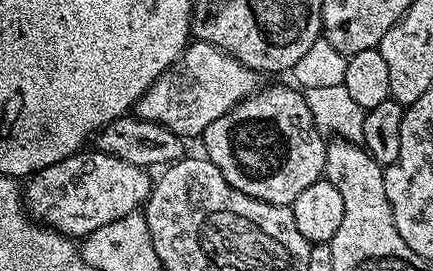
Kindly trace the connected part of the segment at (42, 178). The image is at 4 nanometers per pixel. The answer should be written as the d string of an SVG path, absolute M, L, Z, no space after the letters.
M83 151L68 155L68 159L60 159L60 163L52 163L52 167L44 167L39 173L34 173L25 182L23 186L23 200L28 210L29 216L35 222L41 223L47 229L55 229L58 233L63 233L65 237L71 239L85 239L90 233L94 233L100 227L104 227L108 223L112 223L116 219L126 217L130 213L137 213L145 206L147 199L150 198L150 190L152 188L152 177L149 177L147 170L141 165L133 165L132 163L124 163L124 159L116 159L112 155L104 155L97 151Z

